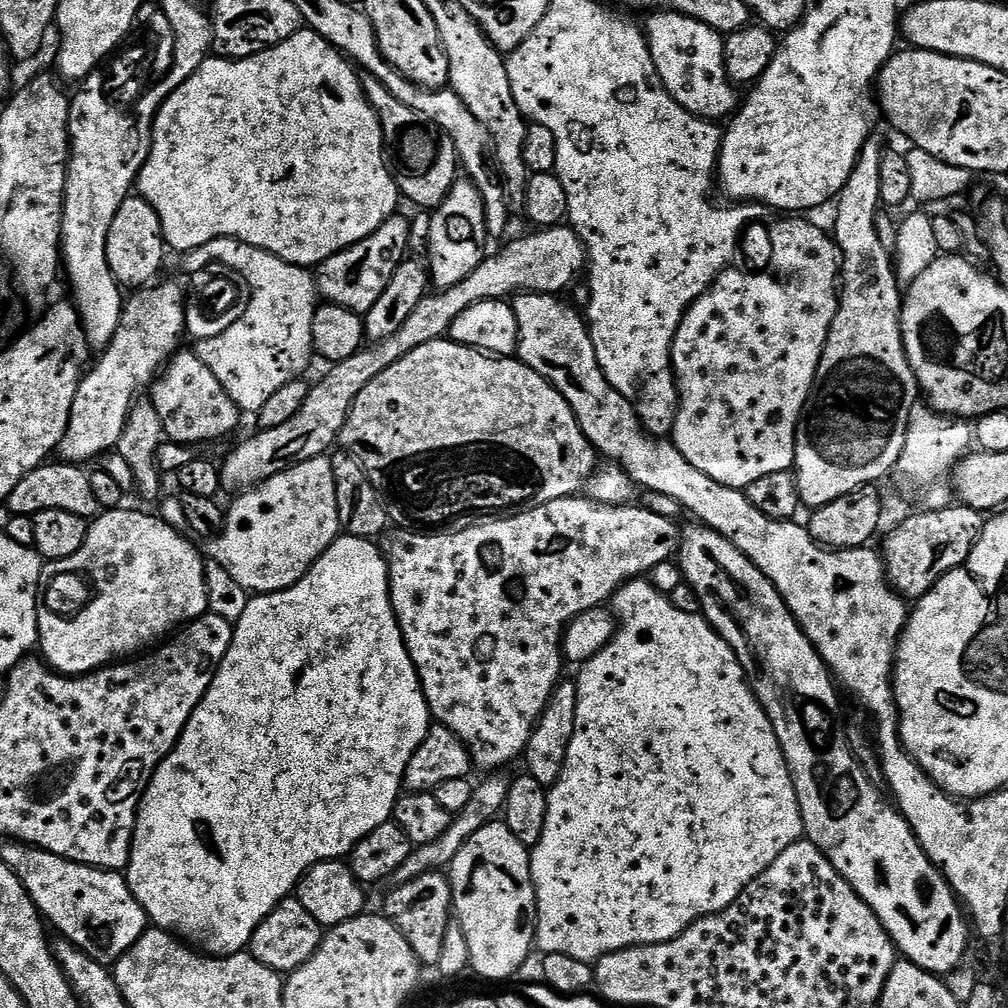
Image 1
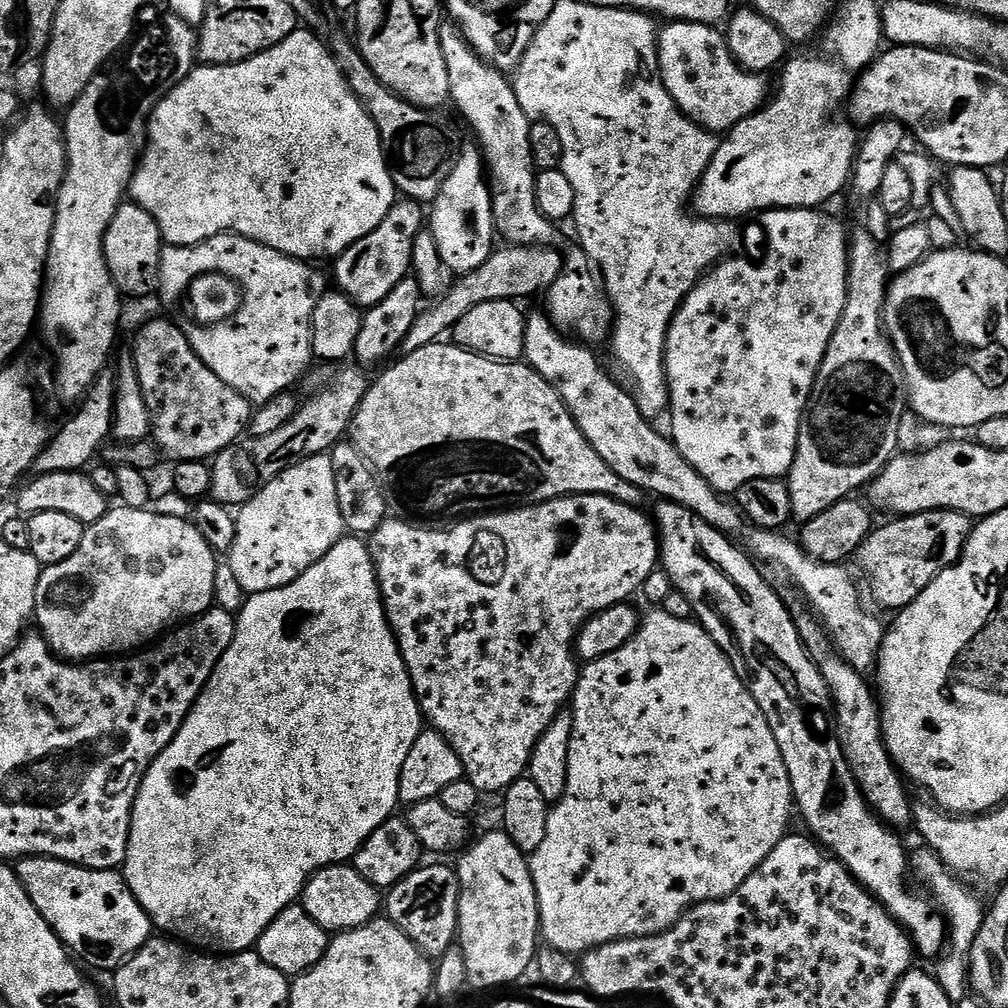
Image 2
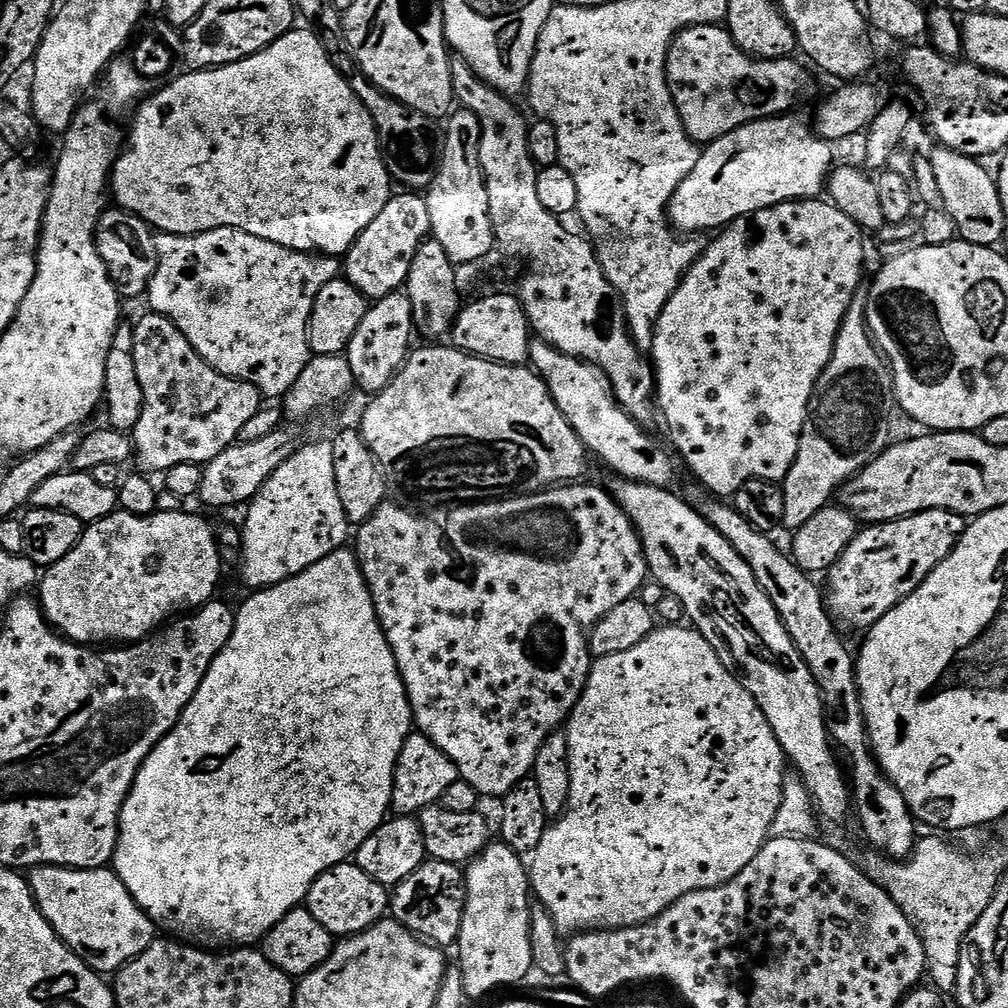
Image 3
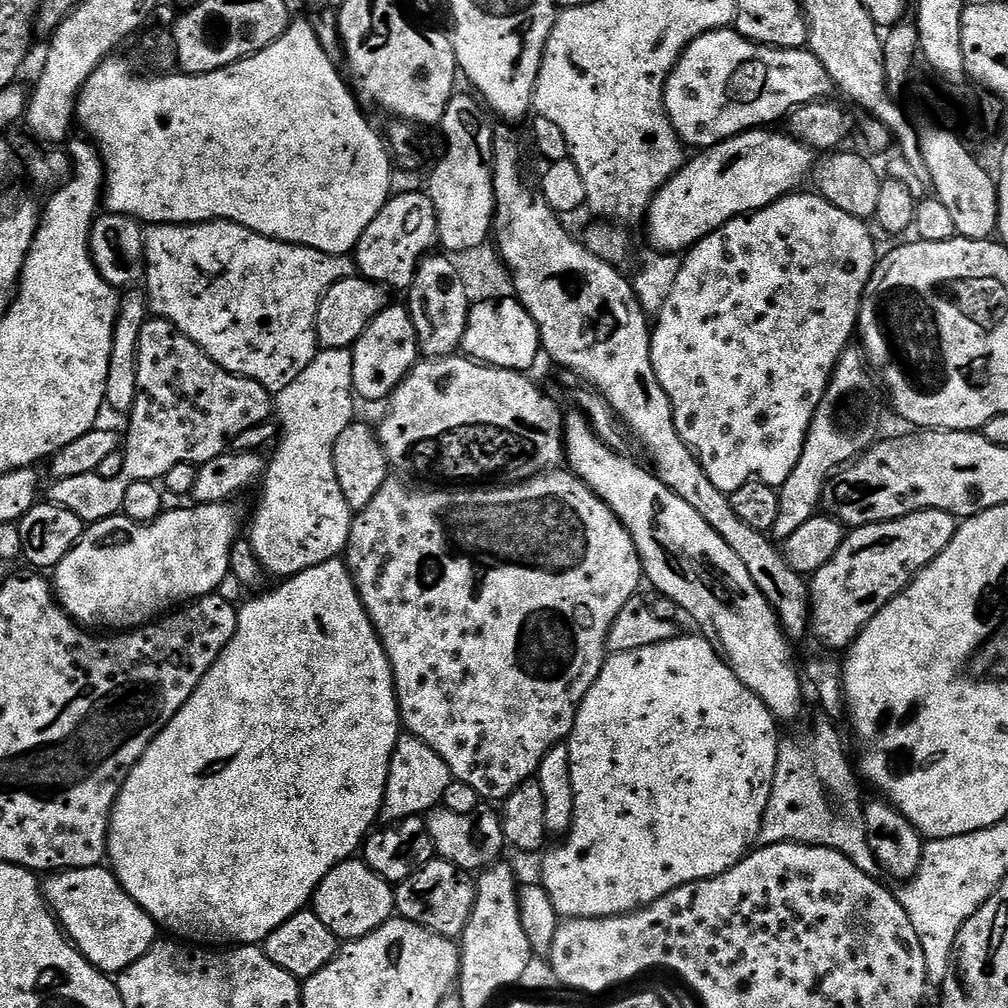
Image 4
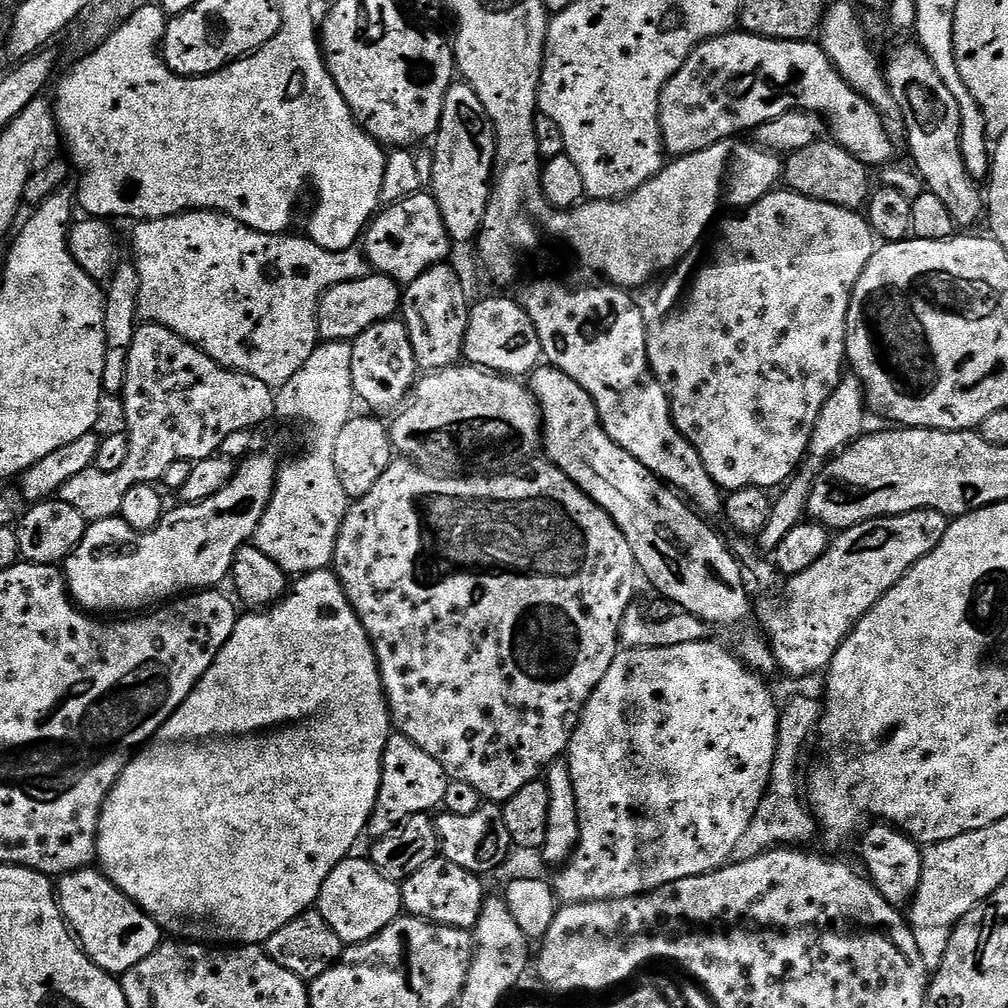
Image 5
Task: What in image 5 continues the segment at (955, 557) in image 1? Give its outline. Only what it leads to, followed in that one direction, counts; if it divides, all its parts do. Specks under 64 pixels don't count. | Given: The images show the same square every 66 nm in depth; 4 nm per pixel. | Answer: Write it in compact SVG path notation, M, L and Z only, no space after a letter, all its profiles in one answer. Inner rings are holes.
M919 508L913 512L906 514L898 514L897 516L880 516L877 520L867 520L861 524L855 524L853 528L845 528L839 533L840 536L831 541L826 550L826 554L822 554L822 558L818 558L818 562L814 562L814 566L809 566L806 570L802 570L802 574L797 576L787 577L784 588L784 600L764 600L759 601L758 616L764 619L764 624L768 627L766 631L767 639L770 641L772 653L776 655L776 662L779 671L785 672L788 676L812 676L815 672L823 673L828 665L832 662L832 655L842 646L842 642L854 630L854 626L861 620L872 607L882 599L887 592L897 584L905 574L912 569L926 554L930 554L938 546L938 542L942 542L942 534L946 534L948 525L950 523L949 517L944 516L940 512L935 512L929 508Z

